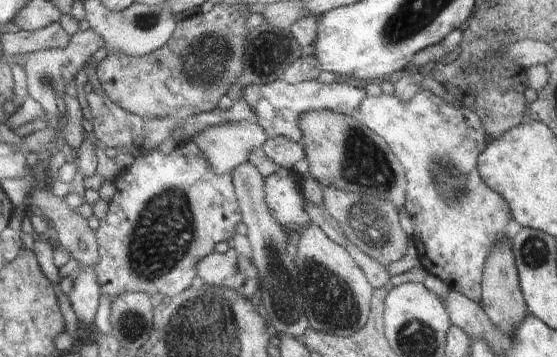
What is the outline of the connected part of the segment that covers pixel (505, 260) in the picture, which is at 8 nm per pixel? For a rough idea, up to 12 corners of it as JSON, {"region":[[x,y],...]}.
{"region":[[510,239],[487,257],[482,307],[512,338],[529,309]]}

